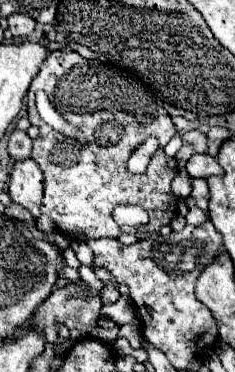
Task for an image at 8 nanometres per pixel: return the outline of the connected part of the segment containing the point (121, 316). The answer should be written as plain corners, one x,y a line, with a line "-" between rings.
121,295
114,304
103,305
101,308
101,315
113,319
113,321
119,323
119,325
131,323
133,327
141,327
141,321
139,321
139,317
137,317
135,305
131,303
129,298
123,295

